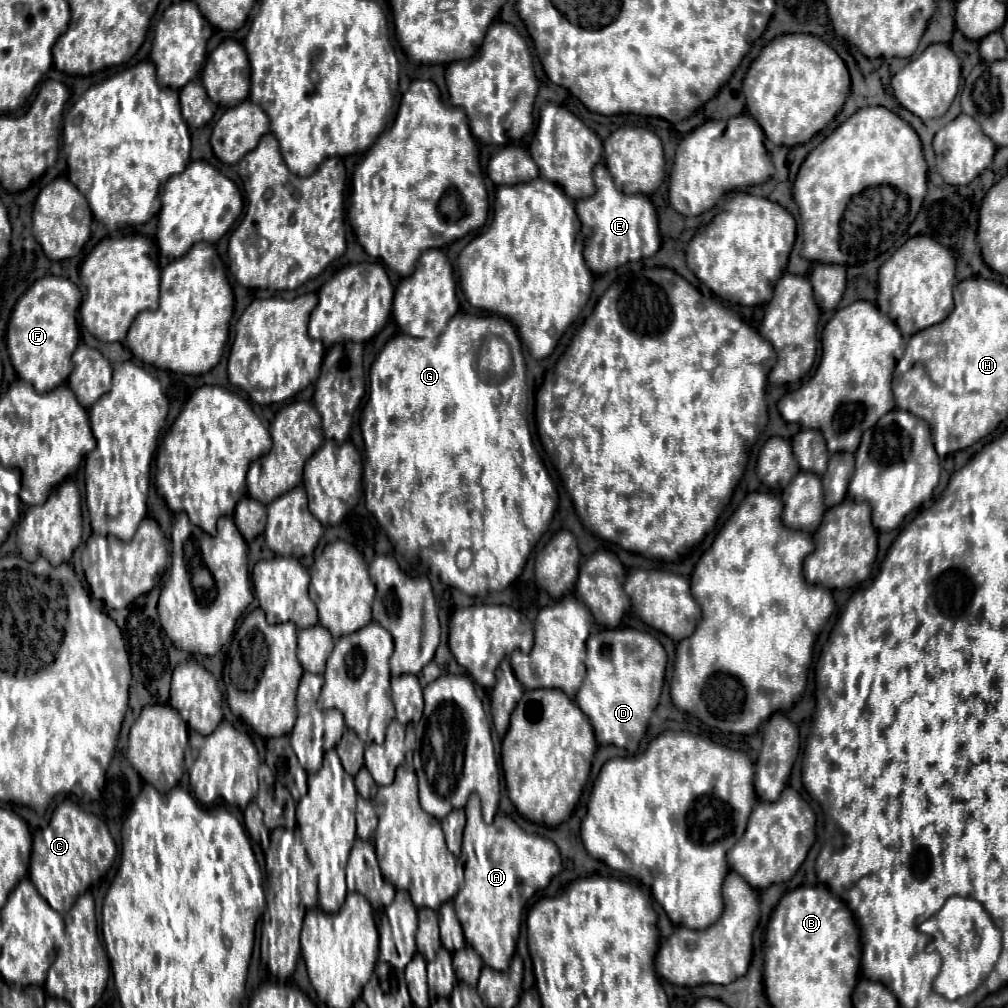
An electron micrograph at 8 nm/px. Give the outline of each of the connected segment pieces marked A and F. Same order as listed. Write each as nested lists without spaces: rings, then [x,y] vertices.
[[[473,793],[465,807],[466,825],[463,832],[462,849],[459,861],[464,869],[465,887],[453,899],[455,913],[459,923],[463,925],[463,933],[467,943],[481,955],[483,963],[497,969],[507,971],[511,957],[517,947],[517,937],[521,931],[521,919],[525,903],[539,891],[545,889],[551,879],[561,871],[561,857],[555,843],[547,841],[546,837],[523,830],[511,817],[497,814],[491,825],[485,825],[479,797]]]
[[[45,275],[17,301],[7,325],[7,349],[17,375],[29,381],[37,393],[47,393],[63,385],[73,369],[71,355],[79,345],[77,309],[81,305],[79,287],[55,275]]]

